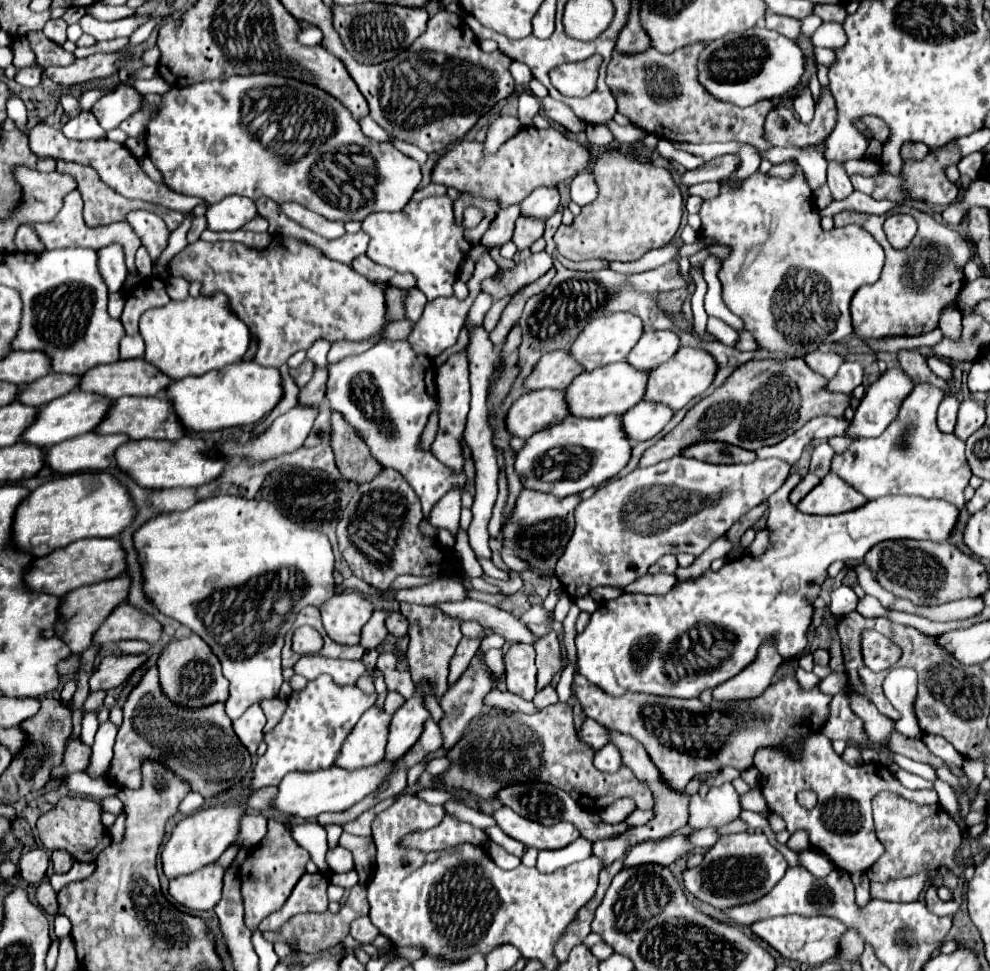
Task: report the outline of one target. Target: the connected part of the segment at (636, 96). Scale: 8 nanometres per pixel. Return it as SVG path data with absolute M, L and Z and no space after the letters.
M708 42L688 44L672 54L662 54L654 48L638 54L638 56L622 56L614 52L608 64L608 86L610 90L624 90L626 94L616 94L618 112L628 116L632 124L638 128L672 140L672 142L748 142L756 146L760 152L772 148L768 140L764 140L764 120L768 112L774 108L770 100L760 100L748 108L734 106L730 102L722 102L714 98L700 82L698 82L698 58Z

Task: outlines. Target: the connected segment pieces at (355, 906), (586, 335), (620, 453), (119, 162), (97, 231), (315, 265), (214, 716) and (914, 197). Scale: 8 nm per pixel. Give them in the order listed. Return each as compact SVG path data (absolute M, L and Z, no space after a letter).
M356 884L352 890L350 890L350 896L346 898L346 902L342 904L342 908L332 914L332 912L322 912L322 914L296 914L292 916L278 932L264 932L264 938L268 942L294 942L298 952L302 954L320 954L320 952L326 952L334 946L340 944L340 940L344 936L348 936L350 932L350 924L352 920L360 918L360 916L366 916L368 914L368 900L366 900L366 888Z
M616 312L610 316L602 316L598 320L592 320L578 336L578 340L568 348L568 352L586 368L596 370L600 366L624 360L628 352L634 348L634 344L642 336L642 320L630 312Z
M568 416L564 422L546 428L542 432L536 432L526 440L526 446L518 452L516 456L516 472L522 476L524 486L532 490L542 490L550 492L554 496L570 496L570 494L580 494L586 488L598 488L600 484L608 482L614 478L632 458L632 444L628 434L622 428L622 418L620 416L604 416L604 418L576 418Z
M38 124L36 128L30 130L30 148L38 158L54 158L54 160L68 160L68 162L78 162L78 164L86 164L92 166L100 178L118 194L122 194L124 198L134 198L134 200L146 200L152 204L160 204L164 208L170 210L178 210L178 212L190 212L196 204L204 202L192 196L182 196L170 188L166 188L164 184L156 184L148 178L148 174L142 170L138 158L132 156L132 152L112 140L68 140L60 130L54 130L46 124Z
M72 192L70 196L66 196L66 204L62 206L62 210L56 214L56 218L52 222L46 224L32 224L40 236L40 240L46 244L48 250L54 248L74 248L74 246L82 246L82 248L92 248L92 250L100 250L104 246L110 246L114 242L124 246L126 252L126 266L128 270L134 270L134 254L140 248L140 238L134 234L134 230L130 228L130 224L126 222L114 222L108 226L96 226L96 228L88 228L84 218L82 218L82 198L80 192Z
M276 236L270 248L264 252L250 250L244 244L236 244L236 242L210 244L198 240L186 246L178 256L170 260L170 270L172 276L186 278L188 282L198 280L202 284L204 296L224 292L230 298L232 310L250 328L252 336L258 338L258 354L254 362L262 366L280 368L294 352L308 350L310 344L318 338L326 338L334 342L334 340L364 340L374 334L382 334L384 338L390 340L406 340L414 328L412 320L386 324L386 300L382 296L386 284L374 284L364 276L358 276L350 266L326 260L322 252L314 252L314 248L298 240L278 240Z
M152 666L140 684L130 692L122 710L124 722L116 736L114 760L108 772L112 782L118 786L138 788L138 784L142 784L142 760L150 758L162 760L172 772L190 782L192 790L200 792L204 798L220 794L222 790L242 782L242 778L252 772L250 752L234 734L232 722L224 712L224 704L212 704L210 708L194 712L178 708L162 696L156 666Z
M950 140L948 144L930 150L922 160L904 160L900 174L890 174L886 170L880 170L876 176L862 176L852 174L850 180L854 184L854 190L864 192L876 200L894 200L898 204L902 202L930 202L936 206L948 206L956 202L958 198L958 186L946 178L946 168L952 164L958 164L962 160L960 148L956 140Z

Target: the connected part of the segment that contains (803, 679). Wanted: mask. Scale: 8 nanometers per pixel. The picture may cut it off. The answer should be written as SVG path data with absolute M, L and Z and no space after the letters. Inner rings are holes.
M798 667L798 670L796 671L796 677L799 684L805 690L813 688L820 682L820 679L813 672L807 672L800 667Z

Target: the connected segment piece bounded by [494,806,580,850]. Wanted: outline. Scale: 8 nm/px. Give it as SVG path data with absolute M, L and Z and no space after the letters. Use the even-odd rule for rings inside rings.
M500 808L494 812L494 818L498 822L498 826L512 836L514 840L538 848L538 850L558 850L564 848L566 844L574 842L580 832L574 828L574 824L570 822L558 822L552 826L542 826L534 820L526 820L520 814L516 814L510 808Z

